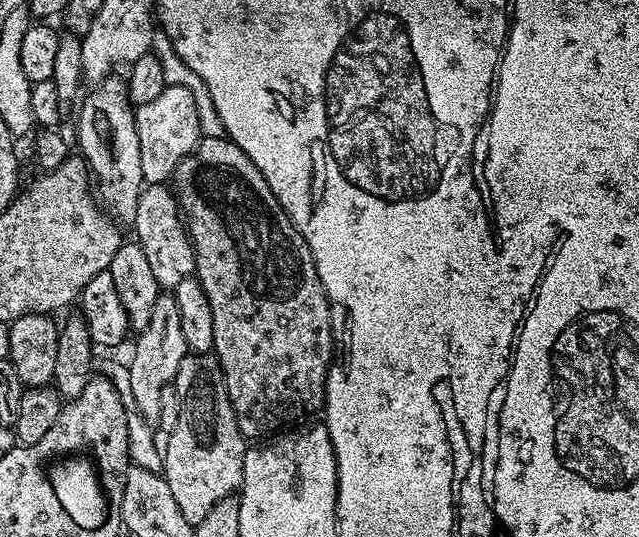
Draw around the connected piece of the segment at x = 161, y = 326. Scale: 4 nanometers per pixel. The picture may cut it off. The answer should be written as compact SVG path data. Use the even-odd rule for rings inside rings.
M161 294L151 310L147 327L140 329L137 345L133 348L133 361L128 361L131 374L132 393L138 410L150 422L160 418L163 390L177 379L177 371L187 355L185 348L185 328L181 325L182 305L173 294Z

